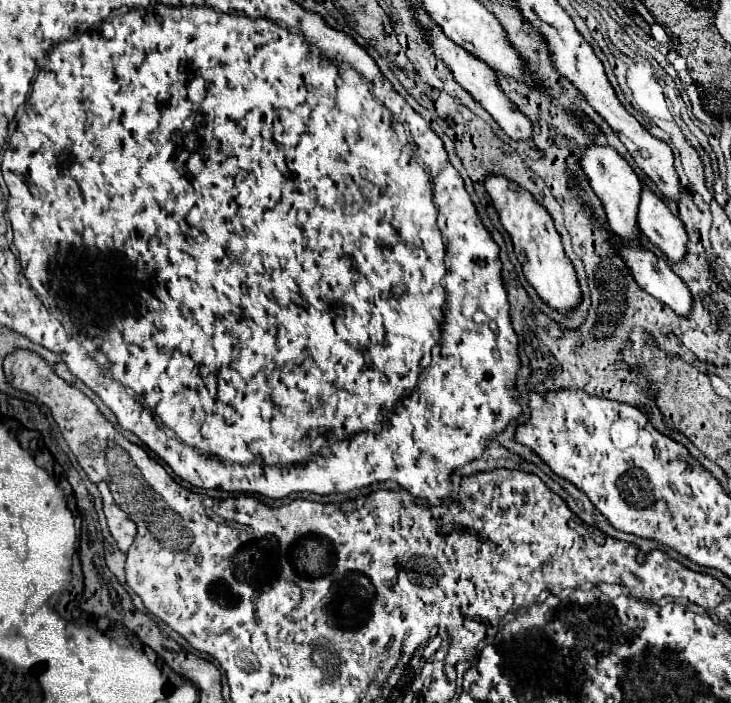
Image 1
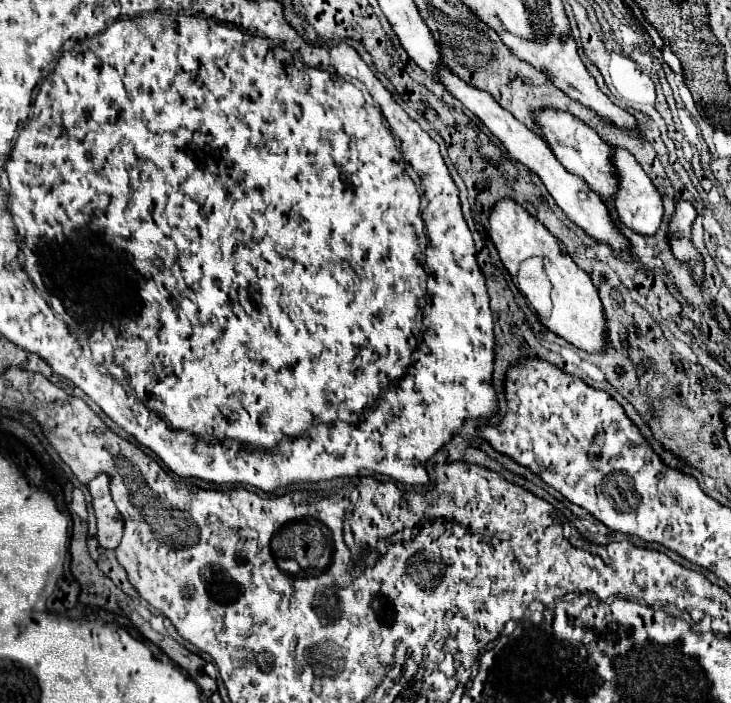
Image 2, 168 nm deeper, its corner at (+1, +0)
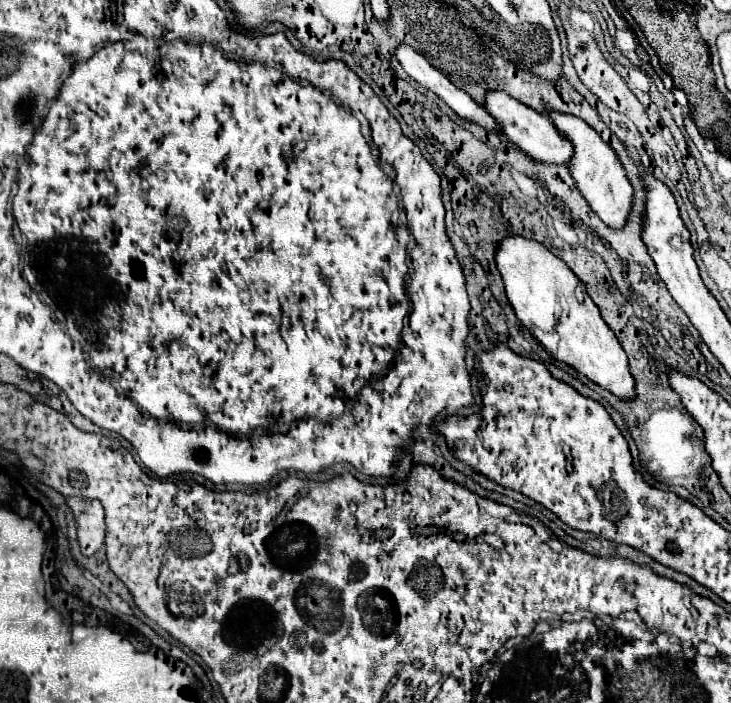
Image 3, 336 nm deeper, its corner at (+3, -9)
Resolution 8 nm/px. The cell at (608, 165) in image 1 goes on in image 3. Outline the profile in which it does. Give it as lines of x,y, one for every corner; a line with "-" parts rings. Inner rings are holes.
488,90
484,96
484,110
496,120
500,132
514,142
522,152
530,154
536,160
542,162
552,162
552,164
568,164
572,158
572,146
568,144
566,138
562,138
558,134
558,130
554,128
554,124
550,122
548,116
524,106
522,102
514,100
512,96
508,96
506,92
500,90

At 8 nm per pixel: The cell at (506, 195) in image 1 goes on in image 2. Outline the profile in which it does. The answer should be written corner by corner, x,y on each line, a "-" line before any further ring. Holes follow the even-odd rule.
502,199
492,207
488,235
494,241
498,255
512,277
516,277
518,265
524,259
528,259
532,255
538,255
544,259
544,271
550,277
553,285
552,310
545,323
547,329
588,353
602,351
602,347
604,347
602,335
606,335
602,303
598,299
598,293
596,293
590,277
570,259
570,255
566,251
562,251
562,245
558,243
558,239
554,235
550,235
550,231
546,231
546,227
542,227
542,223
538,223
538,219
534,219
520,203
514,203
514,199
-
564,291
574,291
574,295
568,293
568,297
560,297
560,295
566,295

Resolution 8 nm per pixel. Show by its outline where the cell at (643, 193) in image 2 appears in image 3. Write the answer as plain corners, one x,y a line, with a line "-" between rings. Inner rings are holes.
552,108
546,110
546,116
552,120
552,124
556,124
556,128
560,128
560,132
574,148
572,160
568,162
568,170
572,180
576,182
578,192
586,198
592,212
596,212
604,224
612,228
622,228
626,224
630,204
632,204
632,186
614,150
598,136
598,132
594,132
588,124
584,124
584,120
556,112

